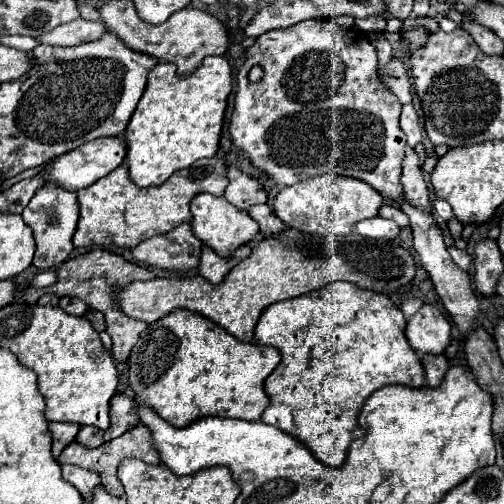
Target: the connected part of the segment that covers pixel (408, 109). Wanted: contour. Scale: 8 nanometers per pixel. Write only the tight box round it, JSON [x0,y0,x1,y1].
[400,104,422,146]

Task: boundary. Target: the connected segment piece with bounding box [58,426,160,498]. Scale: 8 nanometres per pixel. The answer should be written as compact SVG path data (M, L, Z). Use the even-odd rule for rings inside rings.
M134 426L130 432L122 434L120 438L114 438L112 442L106 442L102 444L100 448L84 448L82 444L78 442L72 442L64 448L64 452L58 456L58 464L74 464L74 466L80 466L80 468L86 468L86 470L94 470L100 474L100 480L102 480L102 486L108 494L112 496L124 496L124 488L116 476L116 470L118 470L118 464L124 460L124 458L138 458L138 460L144 460L146 464L158 464L160 458L158 458L158 452L152 448L152 442L150 442L150 430L146 426Z

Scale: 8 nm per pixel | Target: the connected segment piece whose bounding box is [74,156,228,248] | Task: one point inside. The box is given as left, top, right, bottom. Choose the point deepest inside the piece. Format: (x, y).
(114, 211)

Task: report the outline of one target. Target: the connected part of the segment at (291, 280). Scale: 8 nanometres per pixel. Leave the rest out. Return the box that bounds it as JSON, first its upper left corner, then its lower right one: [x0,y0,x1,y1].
[116,228,416,342]

